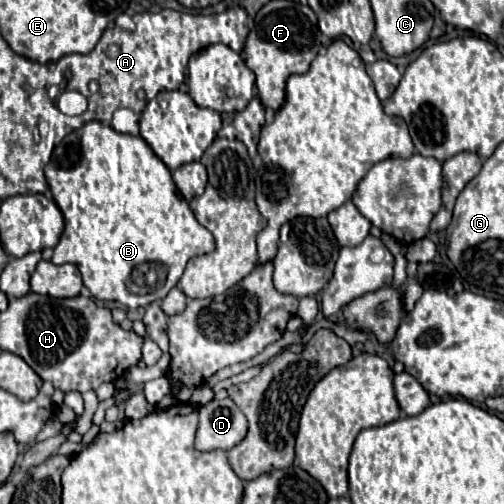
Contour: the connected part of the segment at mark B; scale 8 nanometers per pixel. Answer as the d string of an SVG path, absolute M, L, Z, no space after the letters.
M86 122L82 128L70 132L60 146L54 148L52 152L52 160L46 164L44 168L44 174L46 174L46 180L48 180L48 186L52 190L52 196L54 196L54 202L58 204L58 208L62 210L64 214L64 232L60 236L60 242L56 244L54 248L54 256L52 256L52 262L54 264L64 264L64 262L70 262L70 264L76 264L80 274L82 274L82 280L84 280L84 286L90 290L90 294L98 300L116 300L120 302L122 306L126 308L140 308L140 306L148 306L156 300L162 300L180 280L184 268L186 268L186 262L194 256L202 256L202 254L208 254L214 250L214 236L212 232L208 232L206 228L202 228L202 224L198 224L198 220L194 218L188 202L182 198L182 194L178 192L174 180L172 180L172 174L170 170L166 168L166 164L152 152L152 148L140 138L140 136L132 136L132 134L120 134L116 130L112 130L112 126L108 124L102 124L102 122Z

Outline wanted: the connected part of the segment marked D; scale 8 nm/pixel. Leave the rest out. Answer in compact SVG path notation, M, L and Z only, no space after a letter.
M212 400L198 408L200 424L196 432L196 450L230 450L240 444L248 432L248 420L230 400Z

